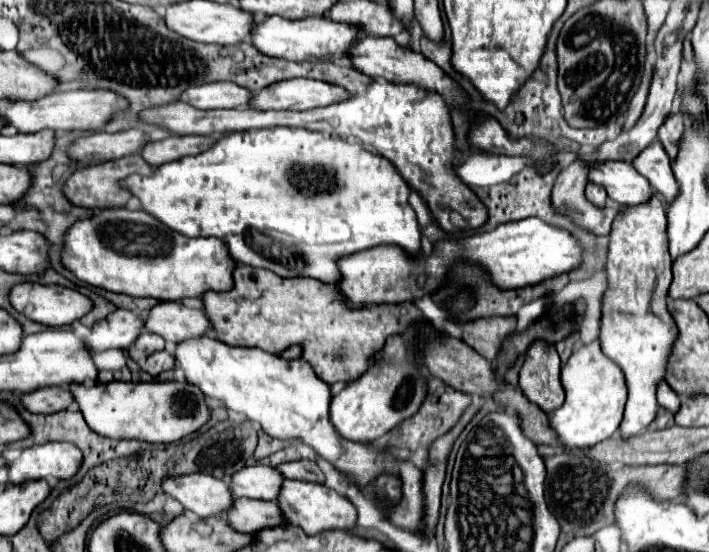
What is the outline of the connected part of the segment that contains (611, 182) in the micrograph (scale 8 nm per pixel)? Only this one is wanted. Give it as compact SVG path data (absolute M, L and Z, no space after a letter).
M604 161L588 165L588 183L606 189L608 197L624 205L640 205L650 199L652 187L632 165L624 161Z

